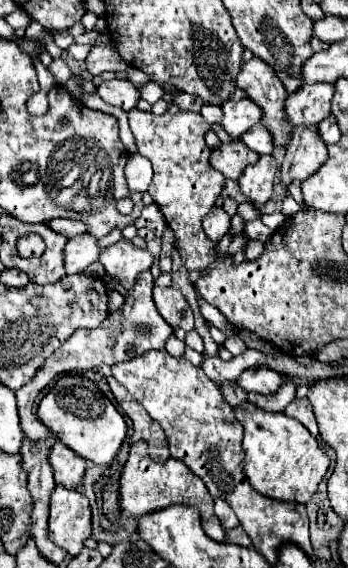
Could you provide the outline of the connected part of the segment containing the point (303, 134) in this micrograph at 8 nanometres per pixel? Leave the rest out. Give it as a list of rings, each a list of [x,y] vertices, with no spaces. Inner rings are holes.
[[[295,127],[293,139],[287,145],[287,153],[281,165],[281,181],[285,189],[291,185],[291,181],[299,179],[305,181],[327,161],[327,147],[319,139],[319,133],[315,127]]]

